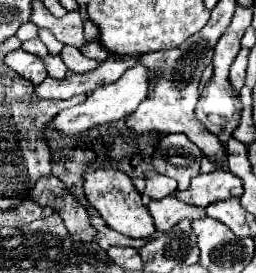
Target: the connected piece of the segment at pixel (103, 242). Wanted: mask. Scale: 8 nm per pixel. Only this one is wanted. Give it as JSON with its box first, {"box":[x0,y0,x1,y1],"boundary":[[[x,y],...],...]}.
{"box":[91,216,149,250],"boundary":[[[91,216],[91,224],[97,228],[99,236],[97,236],[97,244],[107,250],[109,246],[133,246],[133,248],[143,248],[149,238],[127,238],[119,232],[115,232],[113,228],[109,228],[103,220],[99,220],[97,216]]]}

